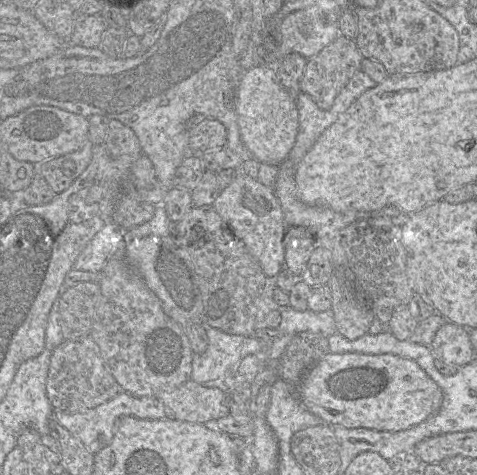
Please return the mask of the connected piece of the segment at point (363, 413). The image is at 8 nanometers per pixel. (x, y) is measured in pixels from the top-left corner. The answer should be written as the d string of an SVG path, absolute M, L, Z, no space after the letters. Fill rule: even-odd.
M326 354L304 375L298 389L302 404L323 422L346 428L398 432L438 412L443 392L415 362L393 354Z

